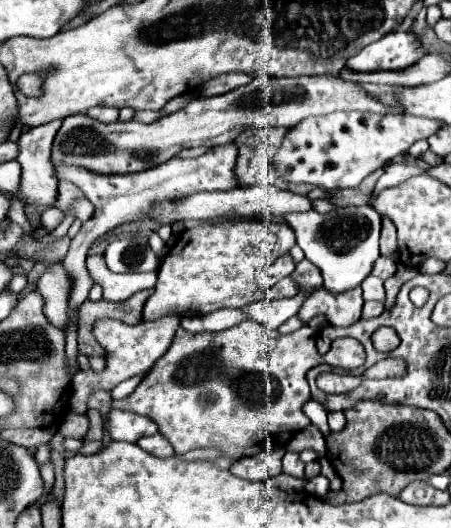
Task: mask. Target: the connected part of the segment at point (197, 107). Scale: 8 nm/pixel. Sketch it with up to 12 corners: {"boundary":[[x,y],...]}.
{"boundary":[[259,76],[153,124],[63,120],[53,164],[133,174],[247,128],[403,114],[337,76]]}

